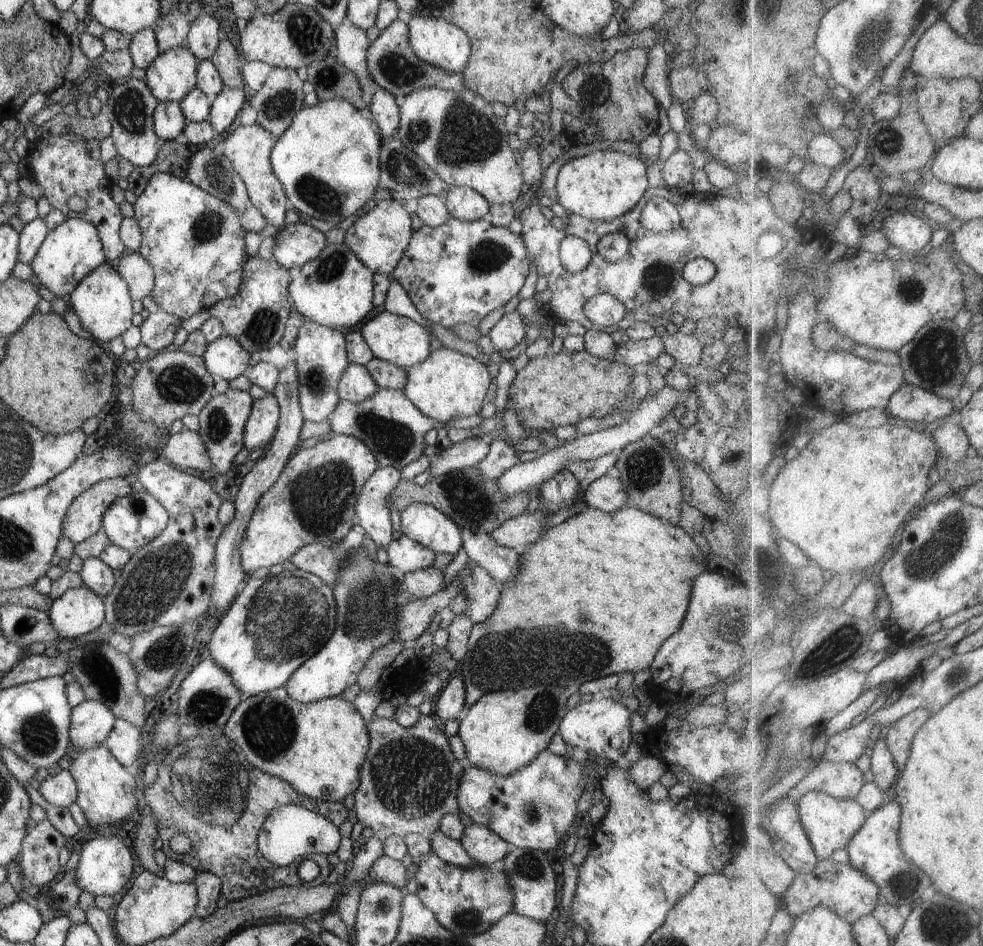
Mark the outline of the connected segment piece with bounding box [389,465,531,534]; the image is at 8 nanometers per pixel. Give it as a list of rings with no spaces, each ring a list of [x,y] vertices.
[[[477,465],[432,477],[424,486],[417,485],[408,477],[403,477],[392,491],[389,506],[402,512],[407,506],[414,504],[432,505],[459,526],[461,531],[470,529],[488,534],[508,519],[528,512],[527,506],[531,503],[527,491],[513,495],[503,495],[498,492],[492,498],[492,486],[490,486],[490,498],[481,498],[478,488],[480,480],[481,474]]]

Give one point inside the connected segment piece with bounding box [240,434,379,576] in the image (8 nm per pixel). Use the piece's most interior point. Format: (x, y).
(313, 500)

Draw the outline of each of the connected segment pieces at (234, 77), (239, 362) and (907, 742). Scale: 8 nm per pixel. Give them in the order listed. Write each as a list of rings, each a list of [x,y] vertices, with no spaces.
[[[223,36],[216,52],[209,58],[228,89],[242,89],[245,85],[240,71],[242,52],[236,50],[236,46],[236,42],[232,44],[230,40],[224,40]]]
[[[224,335],[207,344],[201,358],[214,382],[230,382],[249,370],[250,355],[235,338]]]
[[[918,709],[892,724],[887,736],[890,748],[896,757],[899,769],[904,772],[911,762],[916,735],[932,718],[928,709]]]

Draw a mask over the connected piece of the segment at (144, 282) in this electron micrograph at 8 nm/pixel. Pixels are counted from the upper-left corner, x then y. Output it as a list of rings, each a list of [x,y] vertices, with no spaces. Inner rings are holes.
[[[138,252],[121,257],[114,263],[116,270],[129,286],[133,300],[142,300],[151,294],[155,285],[152,265]]]

